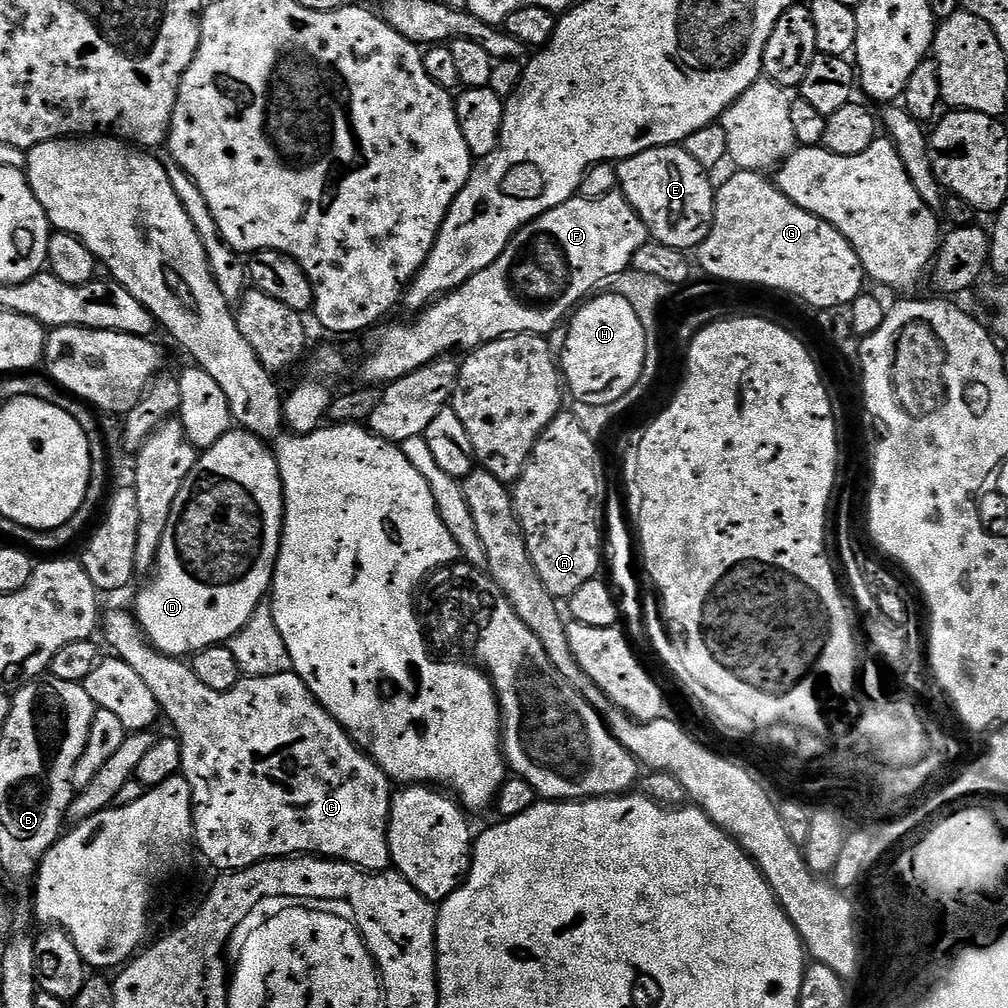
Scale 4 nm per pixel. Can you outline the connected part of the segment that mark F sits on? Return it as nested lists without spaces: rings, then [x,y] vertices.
[[[619,191],[597,200],[573,198],[562,206],[546,210],[546,214],[519,228],[506,250],[502,250],[502,254],[498,254],[498,258],[494,258],[486,270],[478,270],[478,274],[474,274],[462,286],[415,313],[411,317],[412,324],[390,325],[369,346],[364,356],[364,365],[360,368],[364,375],[363,383],[368,386],[393,384],[398,378],[406,378],[406,374],[426,366],[431,360],[447,357],[455,348],[461,348],[461,353],[467,354],[473,348],[481,348],[491,340],[501,340],[503,336],[549,333],[564,320],[564,315],[567,317],[585,297],[595,293],[603,280],[604,283],[611,281],[614,274],[629,271],[634,254],[638,254],[638,250],[642,250],[649,239],[648,227]]]

